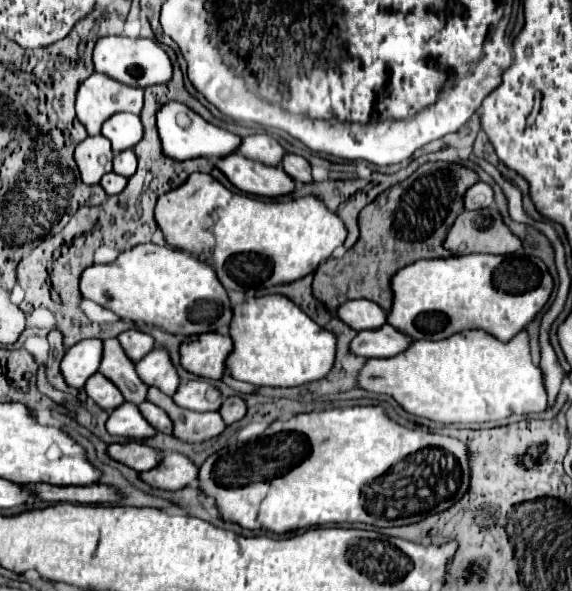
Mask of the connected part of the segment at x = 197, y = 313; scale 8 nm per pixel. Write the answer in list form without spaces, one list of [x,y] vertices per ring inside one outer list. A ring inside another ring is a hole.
[[[140,244],[122,252],[110,264],[94,264],[82,272],[80,292],[84,298],[110,308],[124,320],[154,324],[180,336],[206,332],[228,334],[232,320],[230,298],[214,266],[174,246]]]

